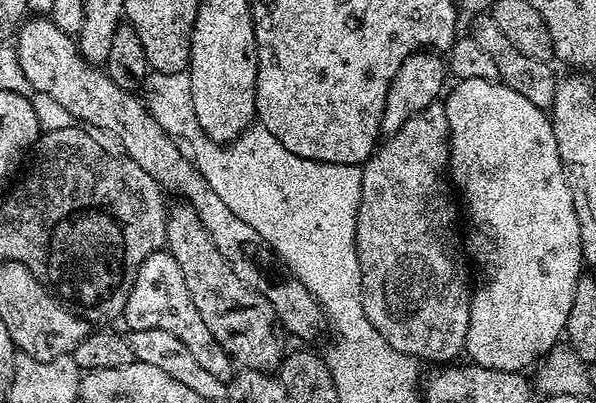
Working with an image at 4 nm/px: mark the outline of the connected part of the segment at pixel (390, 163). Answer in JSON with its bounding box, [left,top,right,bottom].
[356,102,472,362]

